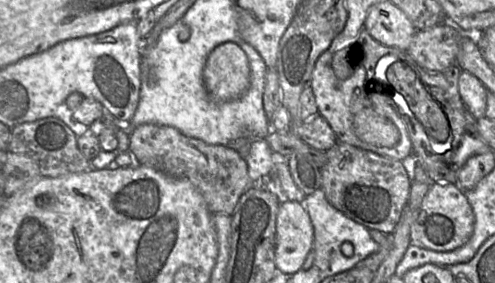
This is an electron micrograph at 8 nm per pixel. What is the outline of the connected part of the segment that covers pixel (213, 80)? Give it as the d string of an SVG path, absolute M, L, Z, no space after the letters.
M222 43L209 54L202 77L206 91L215 101L237 100L250 86L248 57L237 44Z

